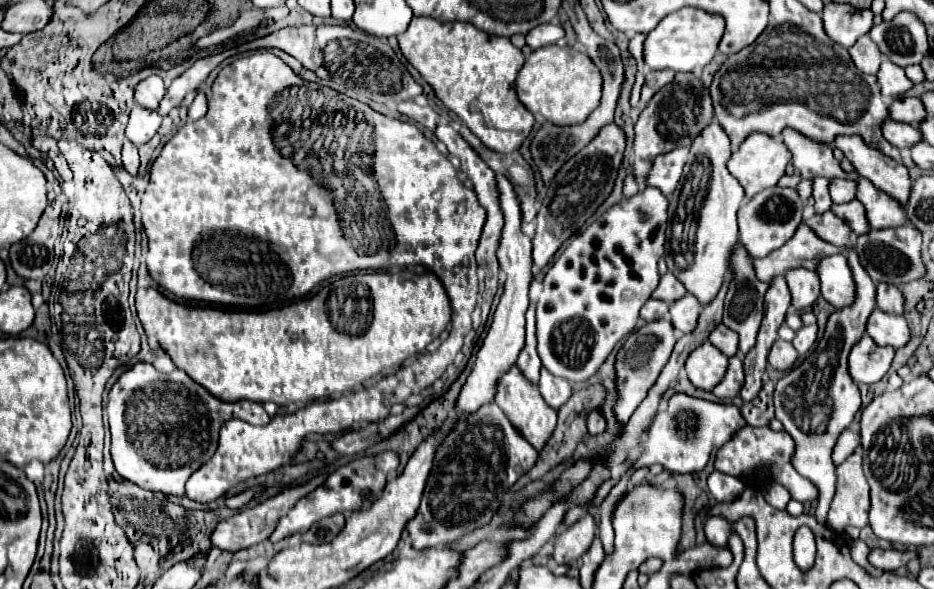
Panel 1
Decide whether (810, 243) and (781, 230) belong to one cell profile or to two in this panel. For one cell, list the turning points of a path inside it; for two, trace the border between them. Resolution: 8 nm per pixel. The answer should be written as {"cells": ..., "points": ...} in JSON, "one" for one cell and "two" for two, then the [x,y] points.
{"cells":"two","points":[[753,259],[764,259],[764,256],[776,251],[776,248],[784,247],[784,244],[792,239],[793,233],[796,232],[802,222],[806,201]]}

